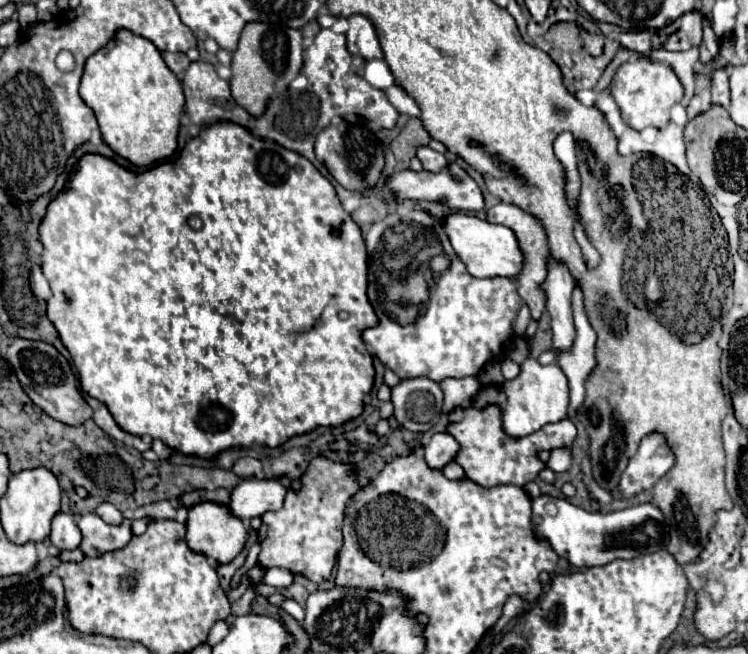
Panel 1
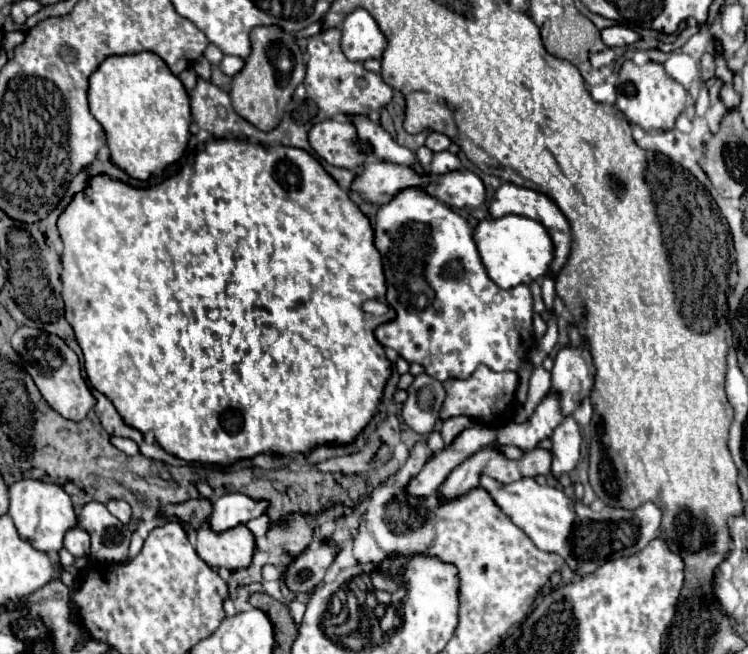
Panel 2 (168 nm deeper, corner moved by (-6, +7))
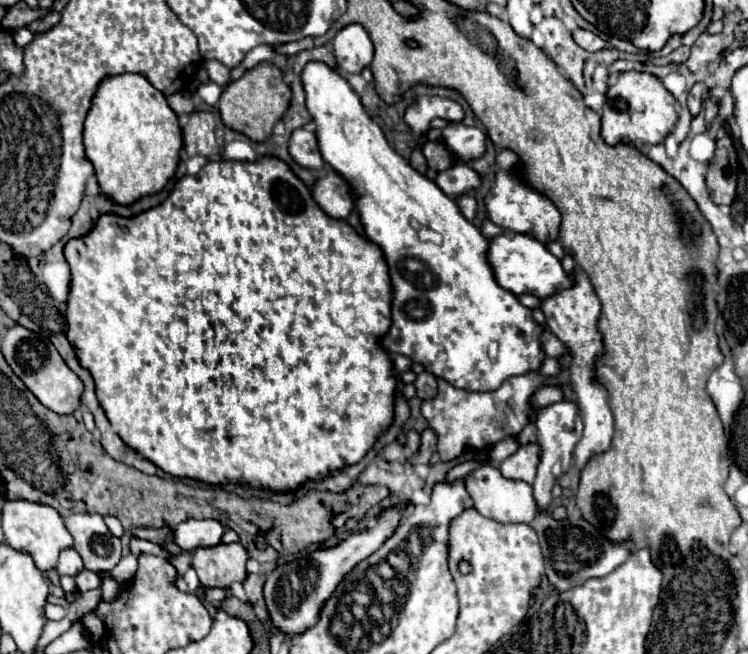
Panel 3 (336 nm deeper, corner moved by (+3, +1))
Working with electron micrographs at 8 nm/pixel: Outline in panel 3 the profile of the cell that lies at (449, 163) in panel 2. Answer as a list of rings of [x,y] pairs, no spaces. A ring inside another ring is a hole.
[[[453,164],[451,168],[437,174],[435,184],[449,196],[459,198],[463,194],[469,194],[481,186],[479,174],[467,166],[467,164]]]

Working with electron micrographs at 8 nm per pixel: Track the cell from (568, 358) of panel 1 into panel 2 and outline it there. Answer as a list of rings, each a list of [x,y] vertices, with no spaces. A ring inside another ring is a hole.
[[[570,414],[552,434],[552,474],[568,474],[580,460],[580,428],[576,418]]]

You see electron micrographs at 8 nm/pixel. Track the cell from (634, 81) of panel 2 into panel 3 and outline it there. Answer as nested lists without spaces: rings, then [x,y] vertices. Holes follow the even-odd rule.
[[[631,70],[619,74],[617,82],[607,90],[607,102],[601,114],[601,136],[609,146],[617,146],[621,142],[633,144],[635,140],[645,144],[661,144],[673,130],[675,122],[675,98],[663,82],[653,74]]]

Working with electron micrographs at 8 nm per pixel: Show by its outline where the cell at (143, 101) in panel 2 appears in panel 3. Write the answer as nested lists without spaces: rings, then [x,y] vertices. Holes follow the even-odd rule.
[[[141,74],[109,76],[99,84],[85,118],[83,140],[85,156],[95,168],[101,192],[121,206],[161,192],[177,170],[183,146],[175,112]]]

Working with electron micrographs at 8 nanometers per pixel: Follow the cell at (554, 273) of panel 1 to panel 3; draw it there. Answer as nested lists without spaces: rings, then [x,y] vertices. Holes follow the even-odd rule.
[[[561,400],[561,402],[555,402],[551,406],[545,406],[537,416],[537,430],[539,430],[537,434],[539,434],[539,444],[541,444],[541,462],[537,468],[533,492],[535,492],[537,508],[541,512],[547,512],[547,508],[551,504],[551,490],[559,482],[559,478],[569,470],[575,444],[579,442],[581,432],[583,432],[583,422],[579,418],[577,404]]]

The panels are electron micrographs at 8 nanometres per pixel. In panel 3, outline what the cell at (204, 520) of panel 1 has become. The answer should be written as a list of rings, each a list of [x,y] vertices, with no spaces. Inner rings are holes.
[[[217,544],[213,548],[197,548],[193,568],[205,588],[229,588],[233,582],[243,582],[247,576],[247,550],[239,544]]]

